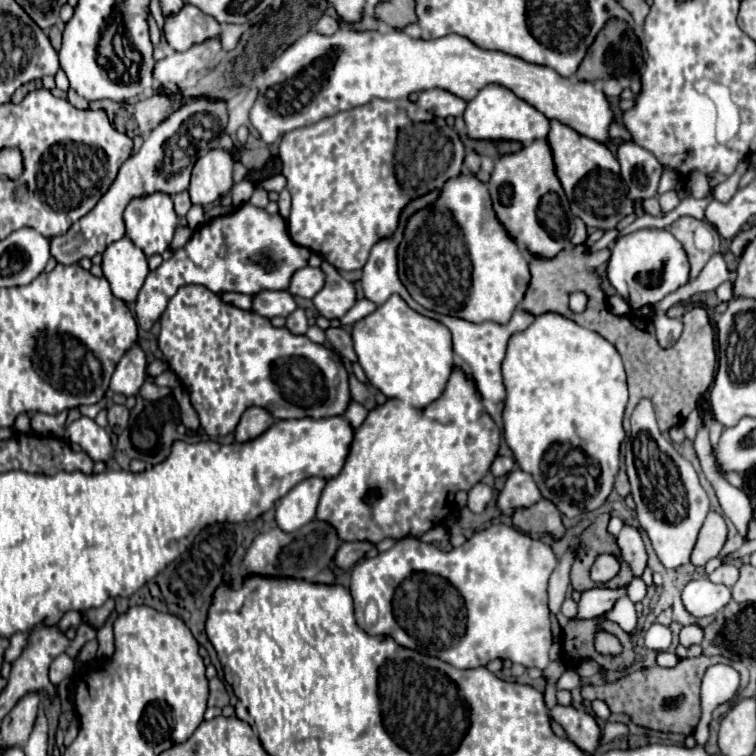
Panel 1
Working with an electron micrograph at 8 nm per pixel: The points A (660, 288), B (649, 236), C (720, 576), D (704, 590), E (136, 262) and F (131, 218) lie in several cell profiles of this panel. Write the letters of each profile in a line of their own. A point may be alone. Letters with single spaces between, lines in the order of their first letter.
A B
C
D
E
F

